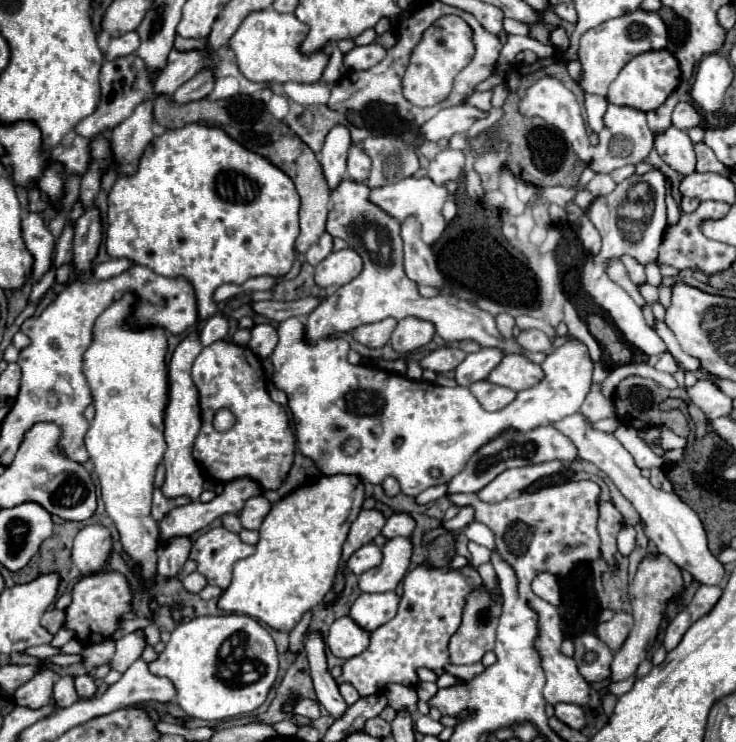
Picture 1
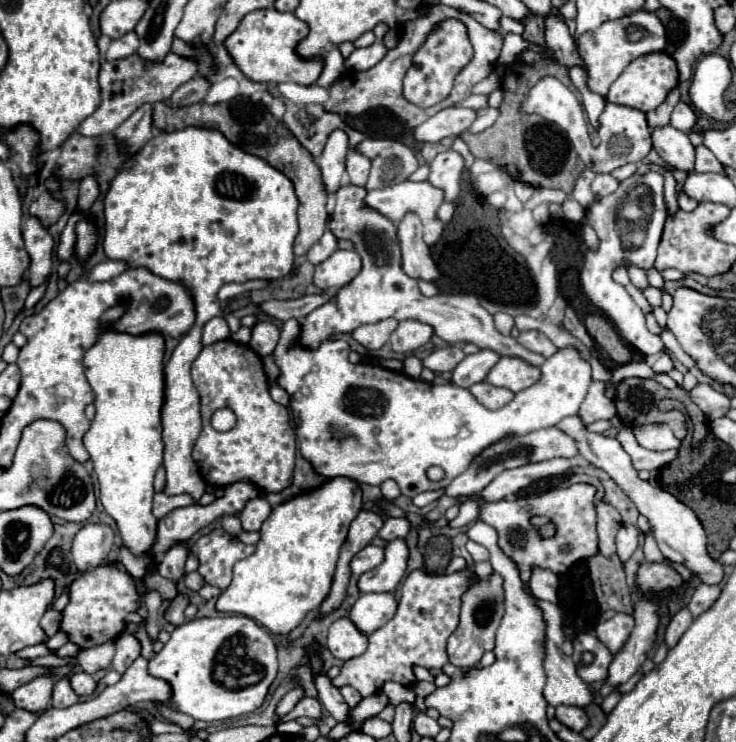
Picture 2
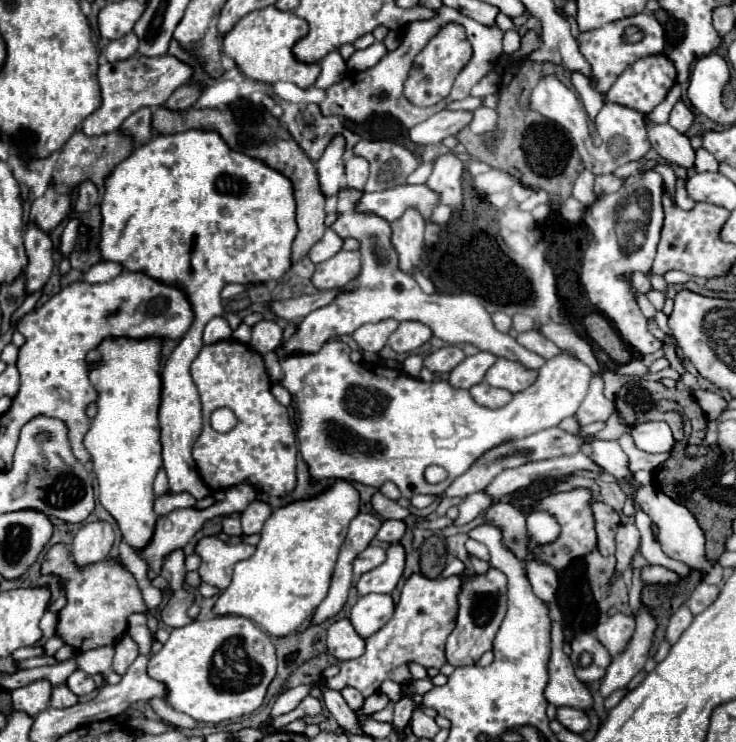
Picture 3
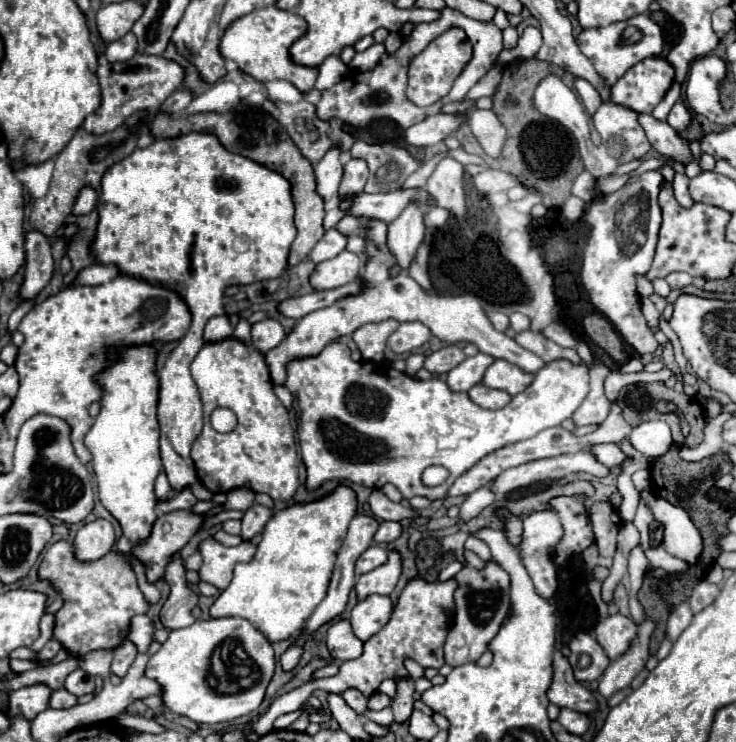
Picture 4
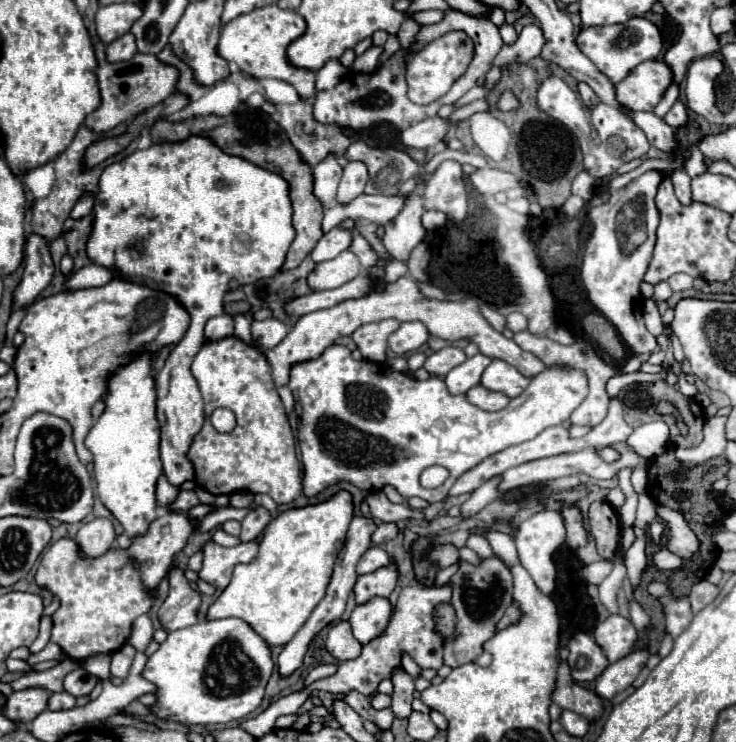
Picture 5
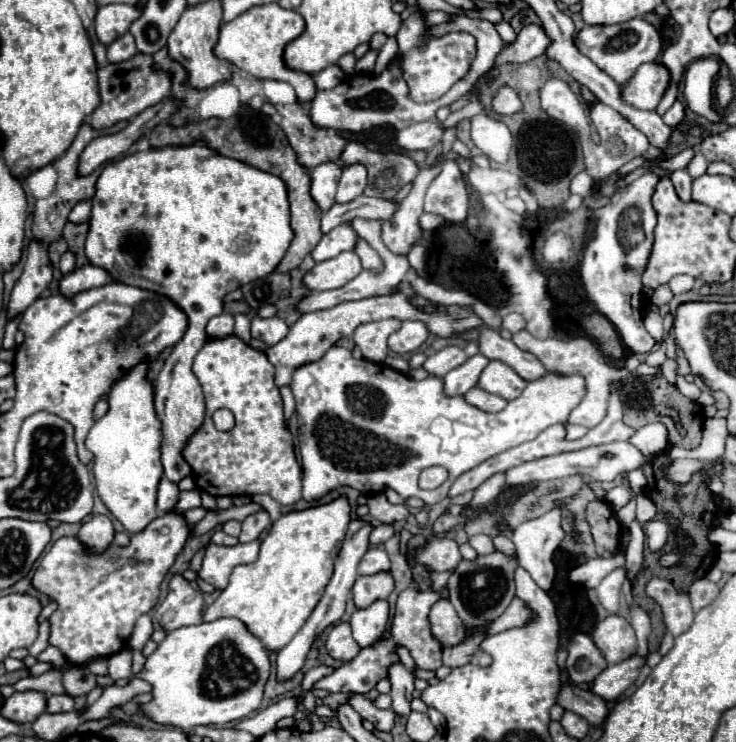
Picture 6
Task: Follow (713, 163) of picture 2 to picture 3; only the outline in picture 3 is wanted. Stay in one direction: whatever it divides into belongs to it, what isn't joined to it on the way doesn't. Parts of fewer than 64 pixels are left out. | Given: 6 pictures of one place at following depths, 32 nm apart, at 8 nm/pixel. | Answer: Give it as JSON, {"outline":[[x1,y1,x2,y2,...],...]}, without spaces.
{"outline":[[700,148,698,152,696,152,696,170,698,172,708,172,708,170,718,170,718,160,710,154,710,152,706,152,704,148]]}

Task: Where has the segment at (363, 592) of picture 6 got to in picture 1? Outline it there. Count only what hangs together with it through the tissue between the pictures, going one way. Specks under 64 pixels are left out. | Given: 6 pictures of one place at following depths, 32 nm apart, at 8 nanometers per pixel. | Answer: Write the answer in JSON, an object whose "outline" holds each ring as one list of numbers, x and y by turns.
{"outline":[[392,538,382,546,384,560,378,568,372,568,360,576,362,592,390,592,398,586,408,570,408,562,412,556,410,538]]}

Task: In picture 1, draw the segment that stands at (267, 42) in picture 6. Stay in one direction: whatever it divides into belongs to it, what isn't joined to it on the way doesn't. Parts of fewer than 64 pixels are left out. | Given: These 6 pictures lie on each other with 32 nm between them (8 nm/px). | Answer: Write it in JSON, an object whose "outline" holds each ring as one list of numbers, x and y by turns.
{"outline":[[258,10,244,18,240,28,234,32,234,36,228,40,230,50,236,56,236,64,240,72,252,80,252,82,300,82,300,84,312,84,318,82,322,76,322,70,326,68,328,56,322,52,304,56,300,52,300,42,303,42,308,34,308,26,300,22,294,14,278,14,276,10]]}

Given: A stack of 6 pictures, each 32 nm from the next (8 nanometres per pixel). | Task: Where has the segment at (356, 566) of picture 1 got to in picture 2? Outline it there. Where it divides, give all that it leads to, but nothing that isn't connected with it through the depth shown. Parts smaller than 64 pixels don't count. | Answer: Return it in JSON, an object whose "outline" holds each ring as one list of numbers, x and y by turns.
{"outline":[[368,544,364,550,360,550,352,558,352,562,350,562,352,574,356,576,356,568,376,568,378,564,382,564,382,560,384,560,384,548,374,546,374,544]]}

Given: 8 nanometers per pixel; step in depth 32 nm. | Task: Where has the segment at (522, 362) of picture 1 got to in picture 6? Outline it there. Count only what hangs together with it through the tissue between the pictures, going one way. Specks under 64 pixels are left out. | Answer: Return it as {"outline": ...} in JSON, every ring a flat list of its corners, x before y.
{"outline":[[492,360,480,374,478,378,478,388,482,388,484,392,490,394,498,394,506,400,514,400,522,394,522,390,526,388,526,380,522,380,510,366]]}

